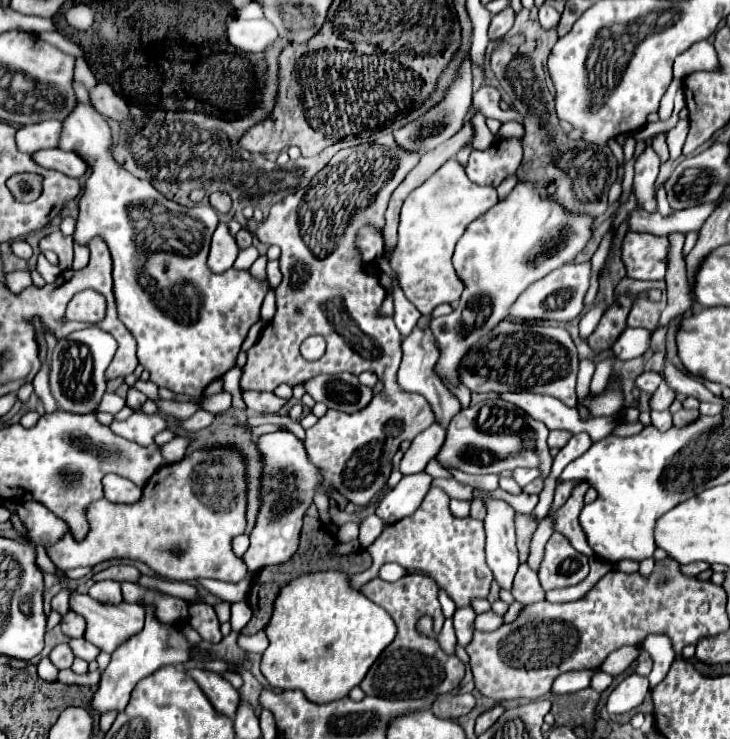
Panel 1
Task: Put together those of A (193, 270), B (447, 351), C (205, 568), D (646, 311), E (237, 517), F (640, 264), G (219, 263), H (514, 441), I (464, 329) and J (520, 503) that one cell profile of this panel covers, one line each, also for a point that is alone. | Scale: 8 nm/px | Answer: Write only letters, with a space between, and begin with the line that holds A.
A
B I
C E
D
F
G
H
J

